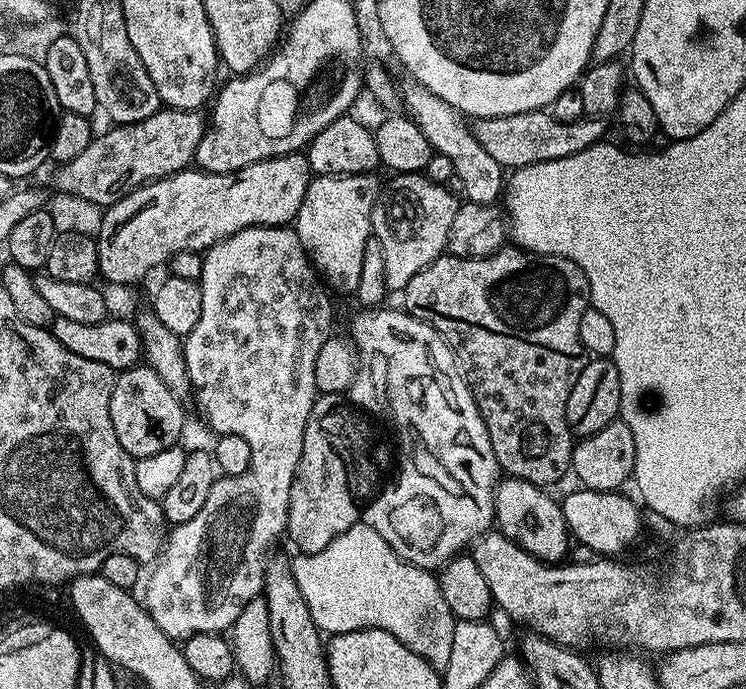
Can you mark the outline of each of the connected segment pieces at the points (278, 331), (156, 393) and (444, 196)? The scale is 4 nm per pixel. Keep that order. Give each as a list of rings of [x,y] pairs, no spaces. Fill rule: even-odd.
[[[285,226],[283,228],[247,228],[242,230],[238,234],[234,234],[230,238],[226,238],[222,242],[215,244],[213,248],[209,248],[207,252],[203,253],[204,261],[202,262],[202,274],[199,278],[200,289],[202,290],[202,312],[198,314],[198,322],[194,326],[194,330],[190,330],[188,336],[183,337],[182,343],[184,346],[184,361],[186,362],[186,374],[190,378],[190,386],[192,387],[191,395],[196,396],[196,404],[204,411],[204,416],[208,419],[208,424],[213,428],[213,433],[225,436],[226,434],[238,434],[238,438],[242,438],[246,441],[246,446],[250,446],[250,462],[248,463],[248,469],[246,474],[238,474],[237,476],[226,476],[221,475],[214,482],[214,487],[210,489],[210,498],[206,498],[206,506],[202,506],[202,510],[198,510],[198,515],[194,518],[190,518],[190,522],[182,522],[181,524],[175,525],[167,533],[164,541],[164,549],[160,552],[160,555],[156,557],[154,563],[151,565],[150,571],[147,573],[146,583],[143,585],[144,596],[142,595],[142,603],[145,608],[148,609],[150,618],[154,618],[154,622],[158,622],[158,630],[162,630],[162,634],[166,634],[172,640],[177,642],[183,642],[189,640],[194,634],[210,634],[215,632],[217,634],[224,634],[231,629],[232,623],[238,618],[238,614],[242,614],[242,610],[246,606],[246,602],[257,599],[264,591],[264,561],[268,559],[270,553],[273,551],[272,548],[276,544],[276,539],[279,536],[285,535],[288,527],[288,511],[290,510],[290,486],[294,482],[296,477],[296,471],[298,470],[298,462],[302,458],[302,446],[304,445],[304,435],[306,434],[306,422],[314,414],[316,408],[316,383],[314,382],[314,362],[318,358],[318,350],[322,350],[322,342],[326,342],[329,336],[333,335],[334,328],[332,328],[332,304],[328,301],[329,293],[326,291],[325,285],[322,283],[321,277],[318,275],[316,269],[312,265],[312,261],[308,259],[307,252],[302,246],[302,242],[299,241],[298,234],[296,233],[295,227]]]
[[[147,366],[123,369],[110,394],[110,422],[114,422],[114,434],[118,434],[122,450],[141,460],[173,447],[184,428],[184,408],[180,404],[183,404],[181,397],[173,394],[154,369]]]
[[[405,172],[391,177],[392,185],[385,187],[376,199],[371,216],[371,235],[382,245],[382,255],[386,257],[386,286],[389,290],[403,290],[430,262],[434,262],[447,249],[450,222],[458,207],[458,199],[448,186],[432,181],[428,175]]]

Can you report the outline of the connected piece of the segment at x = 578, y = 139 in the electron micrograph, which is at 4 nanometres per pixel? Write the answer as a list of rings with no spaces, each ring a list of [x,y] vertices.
[[[551,111],[523,112],[505,116],[482,116],[471,125],[474,138],[504,170],[525,168],[538,162],[570,158],[590,146],[601,143],[605,121],[599,116],[583,116],[574,122],[558,122]]]

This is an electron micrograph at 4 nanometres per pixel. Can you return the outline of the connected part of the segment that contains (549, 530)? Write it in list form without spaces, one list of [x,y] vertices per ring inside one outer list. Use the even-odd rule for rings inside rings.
[[[504,478],[496,485],[494,510],[495,527],[508,540],[512,540],[531,556],[537,556],[542,562],[560,562],[568,552],[570,533],[557,497],[547,496],[545,489],[538,484],[525,480]]]

